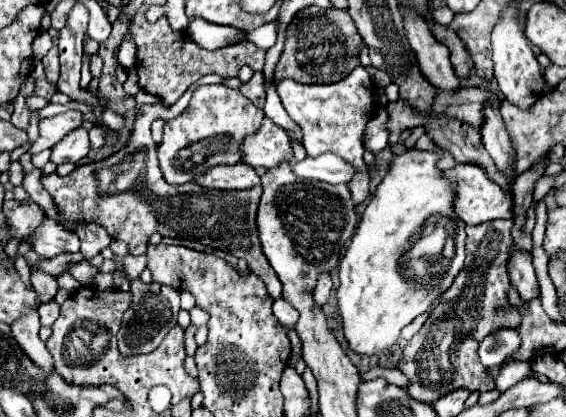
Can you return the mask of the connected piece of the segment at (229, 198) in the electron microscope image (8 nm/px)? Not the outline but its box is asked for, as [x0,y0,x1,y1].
[42,76,282,300]

